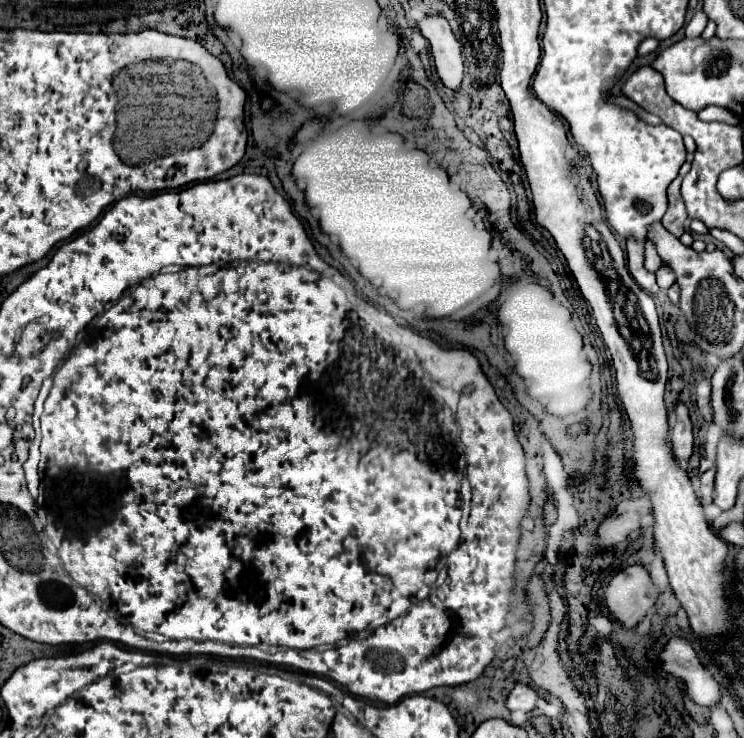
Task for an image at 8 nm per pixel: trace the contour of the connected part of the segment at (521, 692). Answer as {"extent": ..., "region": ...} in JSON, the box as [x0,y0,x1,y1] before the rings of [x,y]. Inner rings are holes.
{"extent":[507,684,541,712],"region":[[[517,684],[517,686],[513,688],[513,692],[509,694],[509,698],[507,698],[507,708],[513,710],[513,712],[515,712],[515,710],[533,712],[539,698],[541,698],[541,696],[539,696],[531,686],[527,686],[527,684]]]}

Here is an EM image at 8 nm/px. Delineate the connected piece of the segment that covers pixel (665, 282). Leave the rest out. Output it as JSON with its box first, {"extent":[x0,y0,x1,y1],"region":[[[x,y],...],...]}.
{"extent":[655,262,675,290],"region":[[[662,262],[662,265],[659,266],[655,276],[657,276],[657,284],[659,284],[661,290],[667,290],[671,284],[675,284],[675,274],[665,262]]]}

